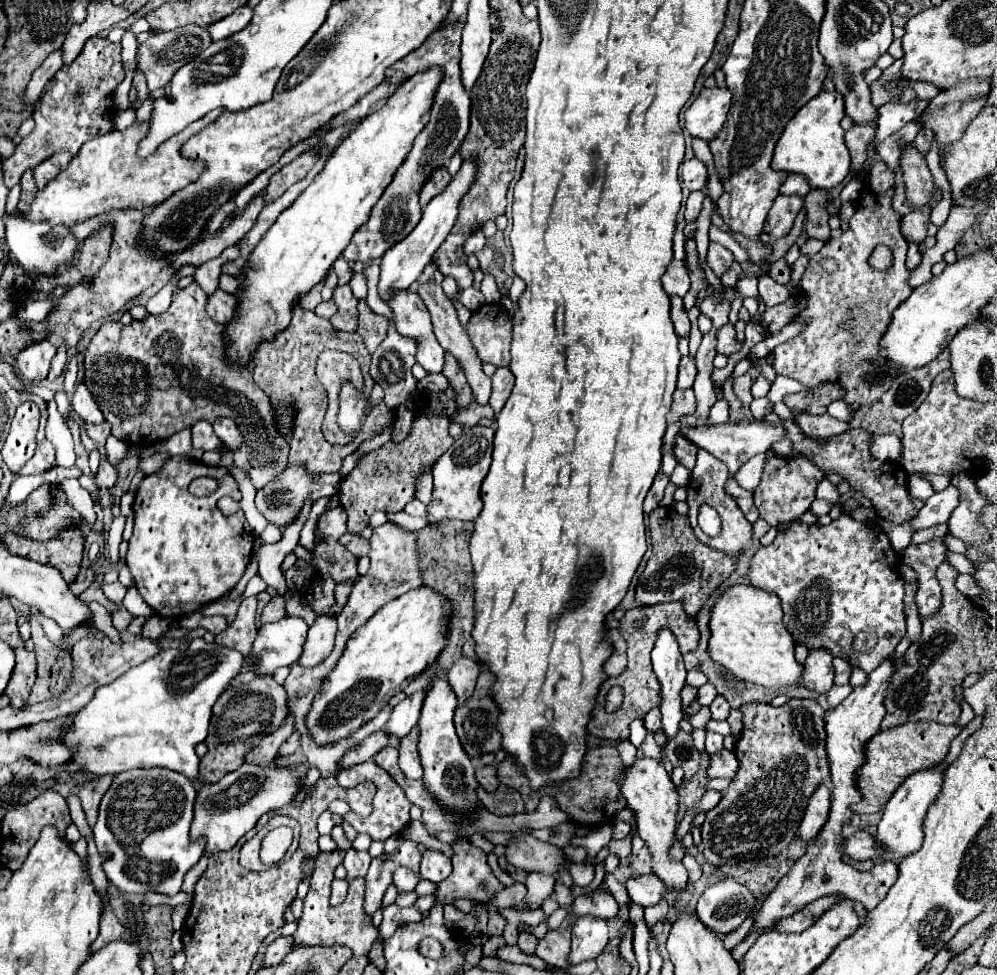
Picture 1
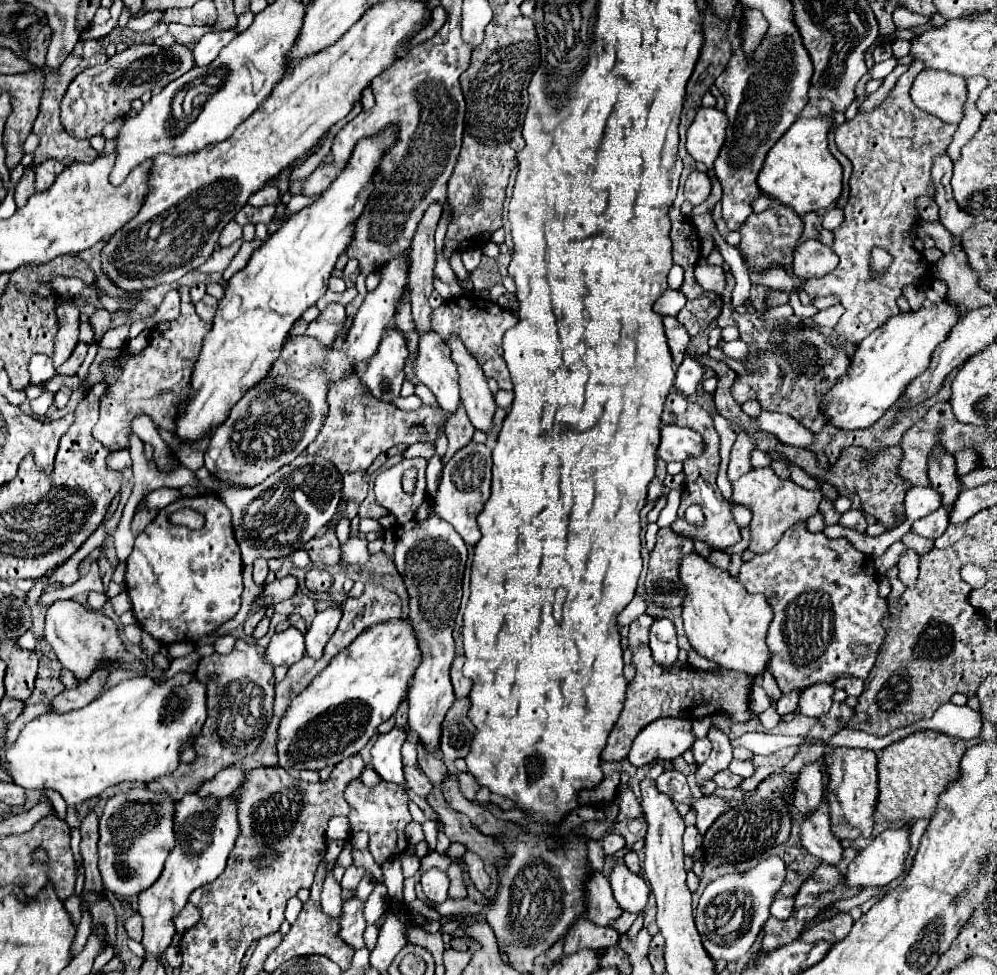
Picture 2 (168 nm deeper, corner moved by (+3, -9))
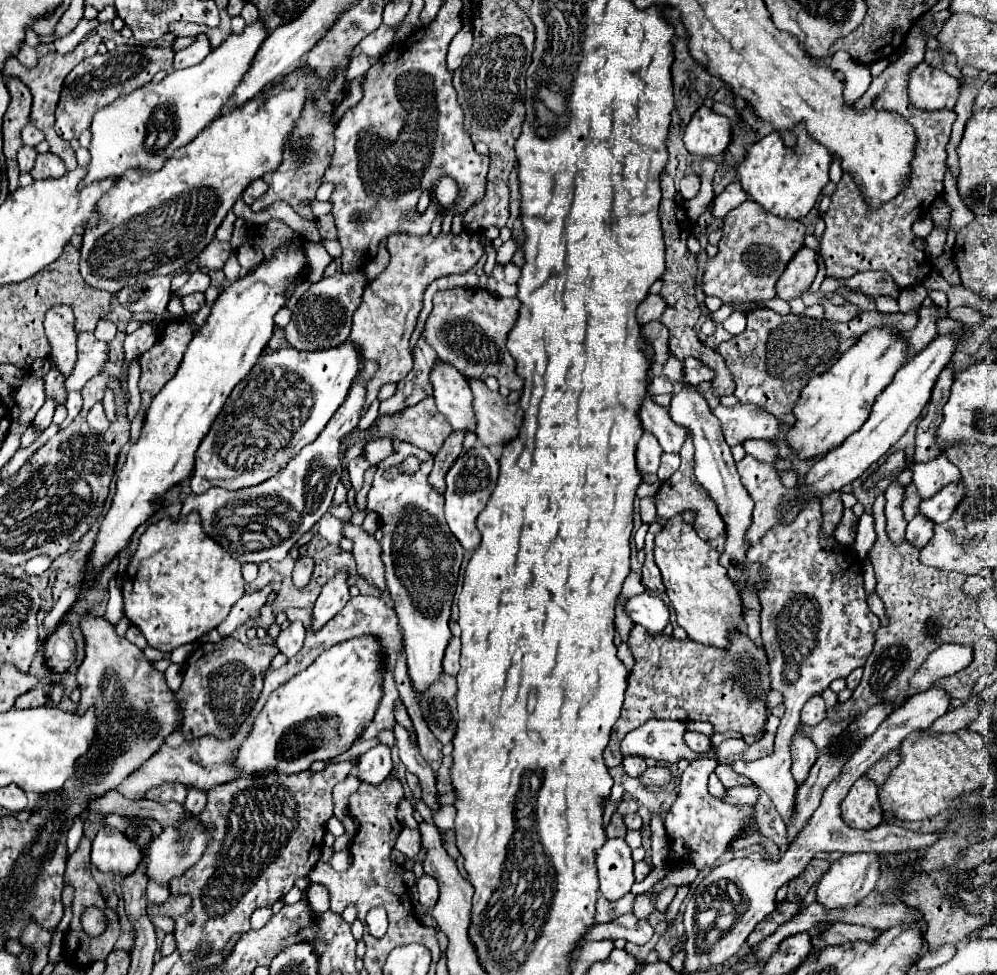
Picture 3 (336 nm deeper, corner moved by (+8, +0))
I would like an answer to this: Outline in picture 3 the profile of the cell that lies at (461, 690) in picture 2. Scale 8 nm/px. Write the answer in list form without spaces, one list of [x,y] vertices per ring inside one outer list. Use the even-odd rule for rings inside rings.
[[[451,637],[449,649],[443,659],[443,671],[451,677],[455,677],[459,671],[459,655],[461,655],[461,641],[459,641],[459,637]]]

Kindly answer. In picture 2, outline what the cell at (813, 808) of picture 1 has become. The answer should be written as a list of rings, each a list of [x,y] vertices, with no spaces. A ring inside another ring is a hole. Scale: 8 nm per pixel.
[[[816,762],[802,766],[794,788],[796,788],[794,790],[794,806],[798,810],[802,810],[802,814],[816,810],[822,802],[822,796],[824,796],[820,766]]]

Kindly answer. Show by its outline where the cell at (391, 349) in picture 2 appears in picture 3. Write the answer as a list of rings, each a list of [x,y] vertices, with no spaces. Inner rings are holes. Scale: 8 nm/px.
[[[365,361],[357,379],[353,381],[345,403],[337,409],[337,415],[327,423],[319,437],[305,445],[279,473],[265,483],[227,491],[223,487],[211,487],[207,493],[189,493],[183,503],[193,503],[193,509],[201,513],[205,533],[213,537],[229,555],[241,563],[281,561],[289,549],[305,535],[321,517],[329,511],[335,487],[341,477],[339,439],[349,433],[363,417],[367,381],[377,373],[375,361]]]

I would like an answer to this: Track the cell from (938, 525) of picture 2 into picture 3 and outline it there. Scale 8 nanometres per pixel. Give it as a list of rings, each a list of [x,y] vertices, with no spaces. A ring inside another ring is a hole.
[[[915,515],[907,525],[907,535],[905,535],[907,543],[921,549],[927,545],[931,537],[933,537],[933,523],[925,515]]]

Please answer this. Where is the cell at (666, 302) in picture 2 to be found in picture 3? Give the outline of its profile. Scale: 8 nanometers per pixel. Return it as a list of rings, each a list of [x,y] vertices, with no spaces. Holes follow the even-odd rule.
[[[649,295],[649,297],[641,303],[641,307],[637,309],[637,319],[639,319],[639,323],[645,325],[645,323],[649,323],[649,321],[653,321],[653,319],[659,319],[659,317],[663,315],[665,307],[667,307],[667,303],[665,303],[665,299],[663,299],[661,295]]]

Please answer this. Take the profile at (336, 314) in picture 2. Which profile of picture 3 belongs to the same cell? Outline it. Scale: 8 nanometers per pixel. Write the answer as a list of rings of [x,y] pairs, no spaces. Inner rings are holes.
[[[357,271],[357,275],[343,275],[335,273],[333,277],[323,277],[321,281],[313,283],[309,291],[301,295],[297,305],[293,307],[291,323],[285,327],[287,341],[295,349],[321,349],[321,347],[335,347],[337,343],[343,343],[351,333],[351,319],[361,303],[361,295],[365,289],[365,277],[363,271]]]

